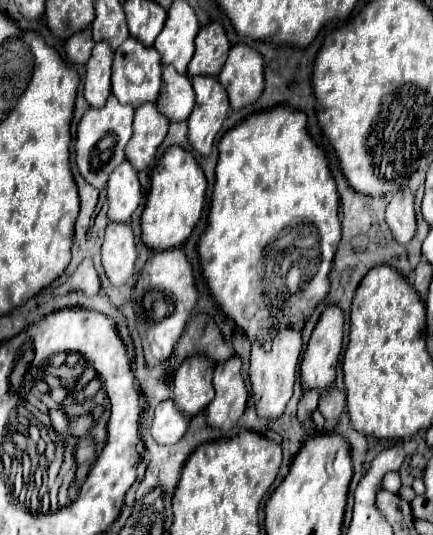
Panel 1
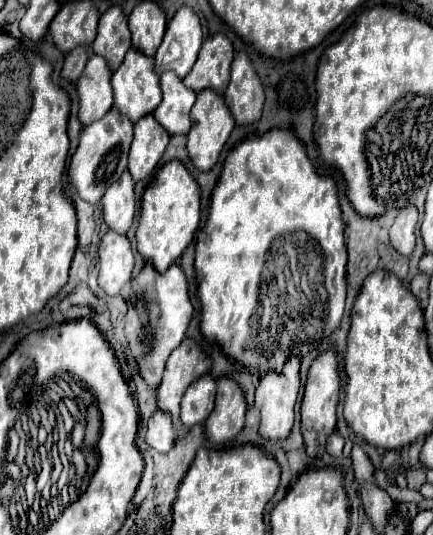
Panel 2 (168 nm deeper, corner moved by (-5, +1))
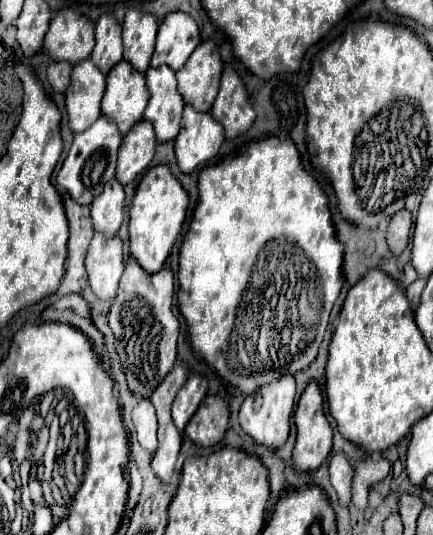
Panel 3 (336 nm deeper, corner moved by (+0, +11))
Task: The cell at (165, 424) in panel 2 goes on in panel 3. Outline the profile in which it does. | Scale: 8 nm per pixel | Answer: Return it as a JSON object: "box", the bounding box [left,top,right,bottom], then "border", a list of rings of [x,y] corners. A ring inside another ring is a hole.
{"box":[132,399,158,453],"border":[[[148,399],[140,401],[134,411],[132,411],[132,421],[134,421],[134,429],[136,429],[136,437],[138,437],[138,443],[154,453],[156,447],[158,447],[158,441],[156,441],[156,413],[154,413],[154,407],[150,405]]]}

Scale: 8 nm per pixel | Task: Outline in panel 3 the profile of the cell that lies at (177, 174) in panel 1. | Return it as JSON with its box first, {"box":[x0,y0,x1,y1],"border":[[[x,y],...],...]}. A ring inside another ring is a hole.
{"box":[130,165,188,273],"border":[[[156,165],[144,173],[130,205],[130,253],[148,273],[158,273],[182,229],[188,209],[188,193],[166,165]]]}

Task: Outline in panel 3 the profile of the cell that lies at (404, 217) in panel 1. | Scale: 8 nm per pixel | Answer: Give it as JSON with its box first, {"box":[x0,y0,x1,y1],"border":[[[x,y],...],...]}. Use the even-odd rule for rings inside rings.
{"box":[388,209,412,257],"border":[[[402,209],[398,211],[392,219],[390,219],[390,225],[388,225],[388,247],[390,251],[398,257],[406,245],[408,245],[408,239],[410,239],[410,227],[412,227],[412,217],[410,217],[410,211]]]}

